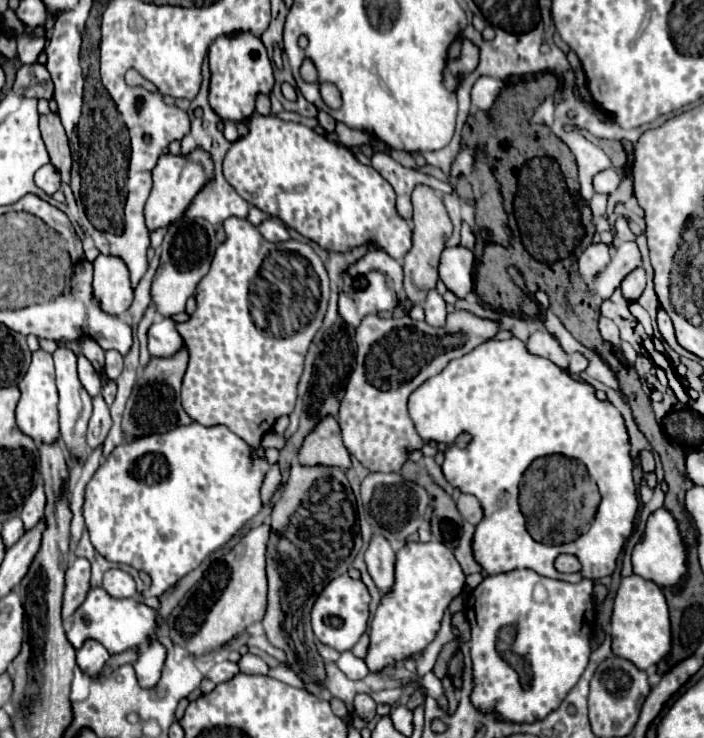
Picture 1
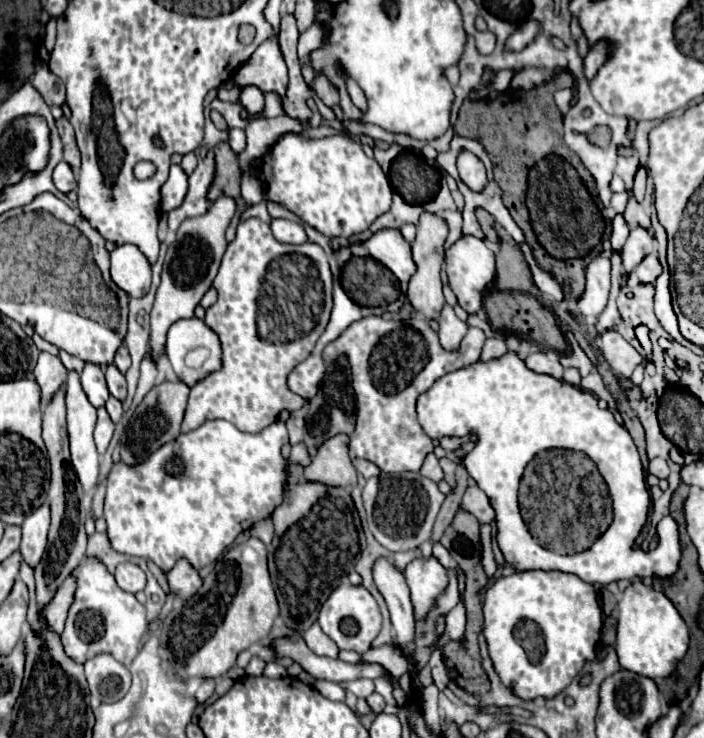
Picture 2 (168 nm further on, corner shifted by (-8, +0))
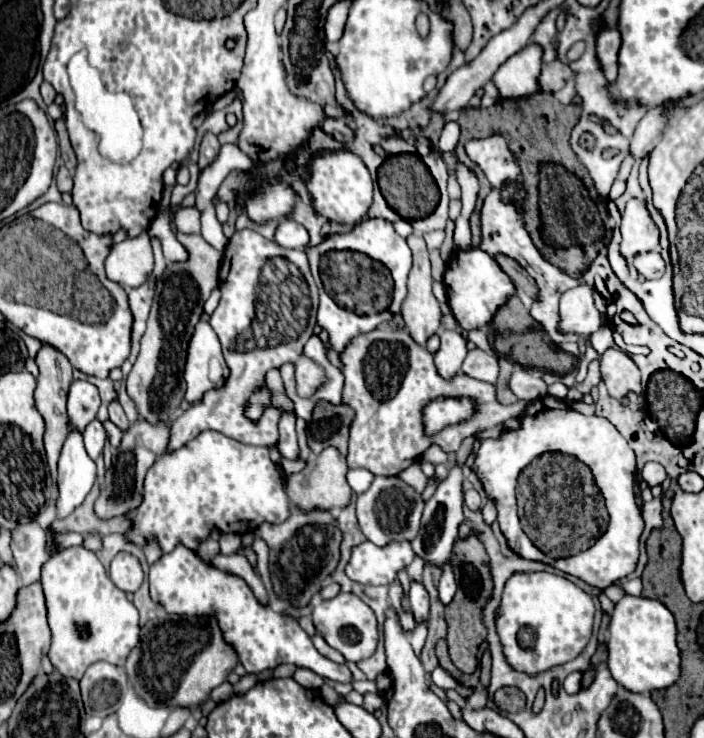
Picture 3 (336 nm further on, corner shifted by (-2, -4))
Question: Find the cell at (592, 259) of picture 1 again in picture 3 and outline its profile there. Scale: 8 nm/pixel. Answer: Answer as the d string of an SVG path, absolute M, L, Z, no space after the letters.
M577 286L567 290L561 296L559 304L559 324L557 330L561 334L577 334L581 355L585 354L585 344L588 339L581 337L590 336L599 330L603 316L593 304L593 288L591 286Z

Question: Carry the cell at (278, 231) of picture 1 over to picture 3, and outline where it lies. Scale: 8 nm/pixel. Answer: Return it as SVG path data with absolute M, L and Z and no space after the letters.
M281 220L275 242L283 248L305 248L309 244L309 232L295 220Z

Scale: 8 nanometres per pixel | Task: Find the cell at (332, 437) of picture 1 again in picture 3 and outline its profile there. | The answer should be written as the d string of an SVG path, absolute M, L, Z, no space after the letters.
M325 448L321 454L311 456L307 466L293 476L287 476L285 480L285 492L295 508L301 508L301 512L311 512L313 508L321 510L335 510L335 508L345 508L351 500L351 486L345 480L347 474L347 462L345 458L337 452L337 448Z

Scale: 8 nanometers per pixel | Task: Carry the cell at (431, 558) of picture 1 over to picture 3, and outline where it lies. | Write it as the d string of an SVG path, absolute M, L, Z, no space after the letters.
M413 582L411 590L409 590L409 600L411 600L411 608L413 608L413 618L417 624L427 622L429 620L429 594L423 588L423 584Z

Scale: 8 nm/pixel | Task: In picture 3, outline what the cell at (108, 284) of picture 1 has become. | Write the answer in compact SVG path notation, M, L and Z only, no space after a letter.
M147 232L135 238L127 238L113 244L111 254L105 262L107 278L121 284L123 288L141 286L153 272L153 250Z

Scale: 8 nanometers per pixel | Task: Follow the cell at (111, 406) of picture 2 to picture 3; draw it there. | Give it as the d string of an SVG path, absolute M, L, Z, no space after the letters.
M107 420L105 424L105 430L107 430L107 438L109 438L109 442L111 442L111 446L115 446L117 448L117 444L121 442L121 436L123 436L123 432L111 422L111 420Z

